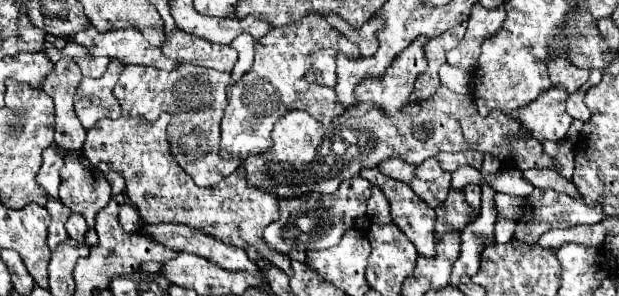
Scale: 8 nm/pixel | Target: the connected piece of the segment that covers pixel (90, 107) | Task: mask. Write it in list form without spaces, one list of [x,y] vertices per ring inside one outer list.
[[[111,59],[109,67],[107,67],[107,73],[101,77],[101,79],[83,79],[77,93],[75,93],[75,111],[77,111],[77,117],[79,121],[83,123],[85,129],[91,129],[101,117],[121,117],[121,109],[119,109],[119,101],[115,99],[113,95],[113,87],[121,75],[121,69],[125,67],[123,61],[117,61],[117,59]]]

